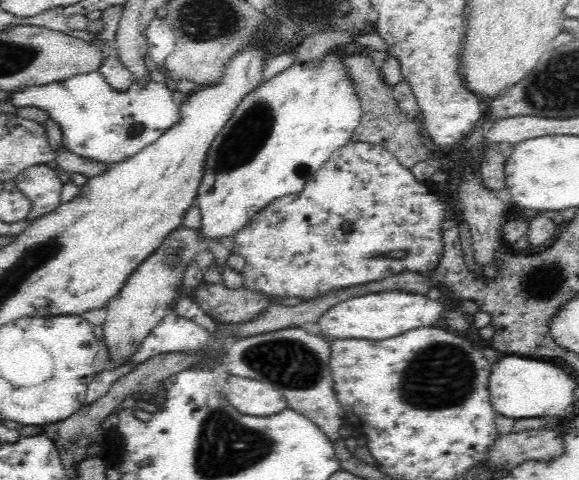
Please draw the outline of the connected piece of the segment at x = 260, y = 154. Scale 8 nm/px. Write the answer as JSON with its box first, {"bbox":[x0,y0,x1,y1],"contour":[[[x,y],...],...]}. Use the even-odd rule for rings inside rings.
{"bbox":[195,53,362,241],"contour":[[[330,53],[318,63],[295,60],[291,67],[242,98],[206,151],[202,179],[195,197],[201,215],[200,226],[196,229],[200,241],[220,241],[224,237],[235,236],[246,227],[252,216],[269,203],[304,189],[306,181],[314,177],[336,149],[349,141],[352,131],[358,127],[362,112],[350,83],[344,72],[342,57]]]}

